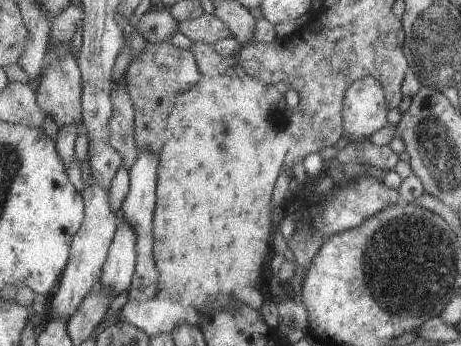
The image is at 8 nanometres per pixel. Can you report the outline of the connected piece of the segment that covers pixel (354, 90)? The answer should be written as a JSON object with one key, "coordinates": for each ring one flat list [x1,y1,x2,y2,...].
{"coordinates":[[374,76,356,80,343,99,345,137,350,142,372,137,376,131,390,125,389,109,391,107,383,82]]}

